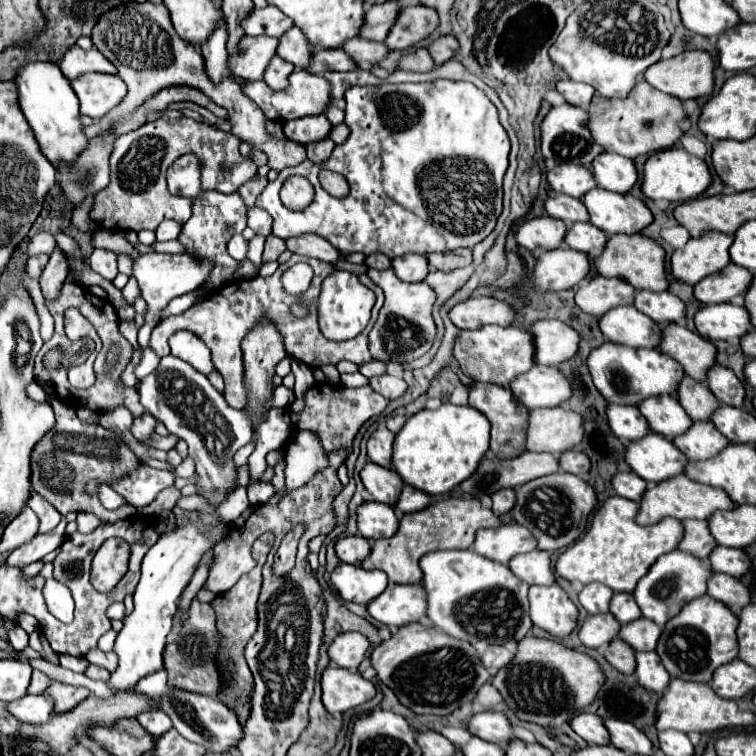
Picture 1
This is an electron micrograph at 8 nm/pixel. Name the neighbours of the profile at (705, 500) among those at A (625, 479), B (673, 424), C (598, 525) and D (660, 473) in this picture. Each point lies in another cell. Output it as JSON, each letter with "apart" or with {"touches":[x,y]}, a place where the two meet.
{"A":{"touches":[643,493]},"B":"apart","C":{"touches":[655,523]},"D":{"touches":[666,479]}}

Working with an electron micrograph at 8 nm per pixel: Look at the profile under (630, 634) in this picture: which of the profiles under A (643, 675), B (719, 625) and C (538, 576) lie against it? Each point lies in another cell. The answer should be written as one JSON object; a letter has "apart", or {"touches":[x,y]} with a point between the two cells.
{"A":{"touches":[645,651]},"B":{"touches":[658,638]},"C":"apart"}

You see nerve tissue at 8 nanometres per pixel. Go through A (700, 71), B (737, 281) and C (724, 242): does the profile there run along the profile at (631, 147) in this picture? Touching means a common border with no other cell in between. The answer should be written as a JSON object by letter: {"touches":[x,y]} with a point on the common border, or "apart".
{"A":{"touches":[660,90]},"B":"apart","C":"apart"}

